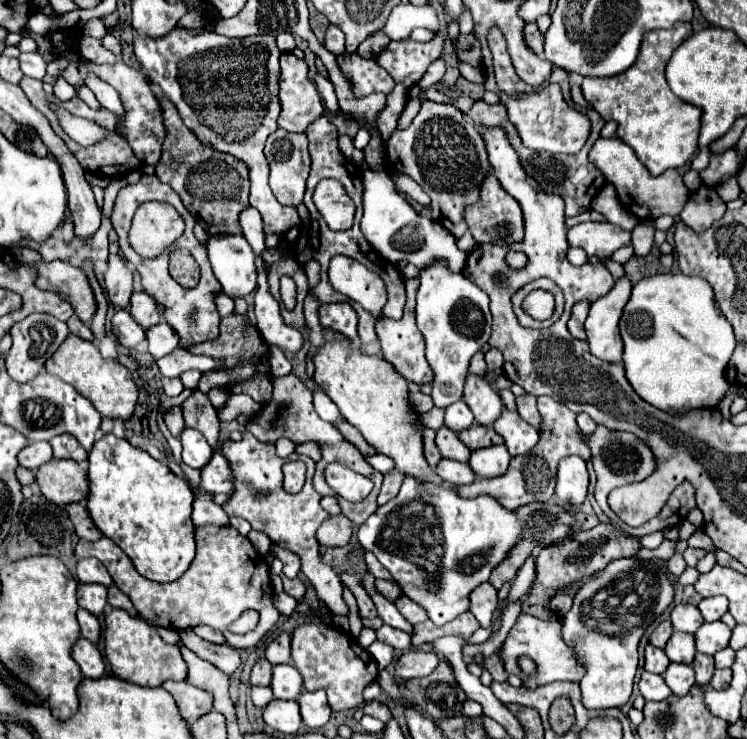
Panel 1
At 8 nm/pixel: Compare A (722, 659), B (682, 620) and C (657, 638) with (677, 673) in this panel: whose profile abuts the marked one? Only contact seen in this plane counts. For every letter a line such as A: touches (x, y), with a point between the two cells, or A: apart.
A: apart
B: apart
C: apart

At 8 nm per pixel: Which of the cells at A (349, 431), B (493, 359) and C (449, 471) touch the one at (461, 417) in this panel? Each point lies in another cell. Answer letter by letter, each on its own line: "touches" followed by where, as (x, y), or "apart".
A: apart
B: apart
C: apart

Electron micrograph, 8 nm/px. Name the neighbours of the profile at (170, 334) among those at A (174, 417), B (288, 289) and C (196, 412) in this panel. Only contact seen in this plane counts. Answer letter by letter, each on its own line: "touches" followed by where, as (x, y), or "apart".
A: apart
B: apart
C: apart

